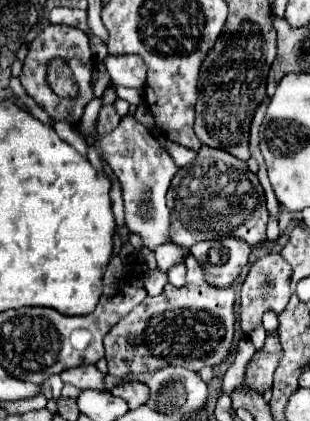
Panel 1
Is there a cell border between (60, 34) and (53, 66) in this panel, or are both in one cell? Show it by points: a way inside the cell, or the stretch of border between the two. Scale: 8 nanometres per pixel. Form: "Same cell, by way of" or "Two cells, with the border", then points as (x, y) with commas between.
Two cells, with the border (76, 83), (72, 70), (70, 69), (70, 66), (66, 63), (66, 60), (64, 58), (61, 58), (60, 56), (54, 57), (48, 63), (47, 66)

